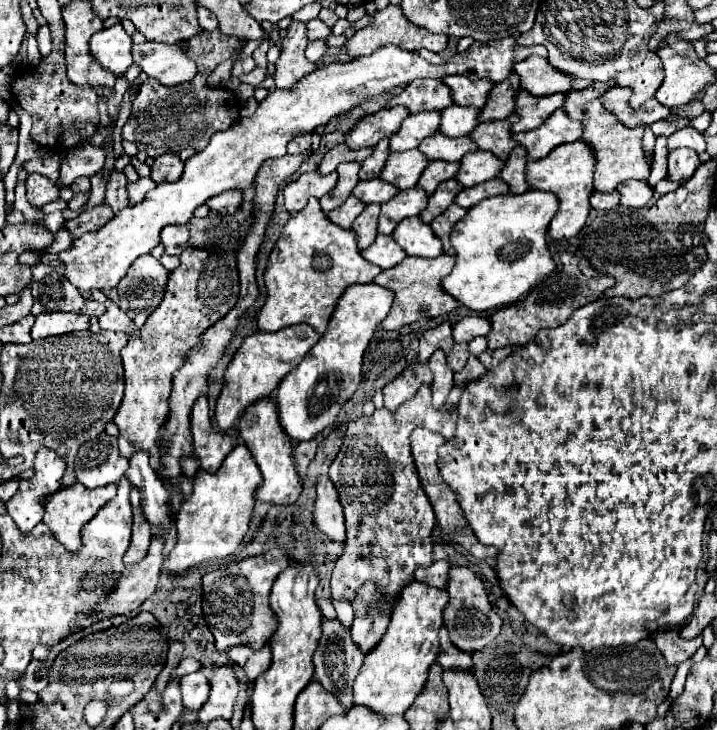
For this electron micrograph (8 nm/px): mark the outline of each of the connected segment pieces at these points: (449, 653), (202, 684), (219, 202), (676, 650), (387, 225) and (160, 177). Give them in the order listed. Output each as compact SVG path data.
M441 626L439 630L439 638L441 638L441 652L437 656L437 662L443 666L443 670L453 670L453 668L461 668L461 670L471 670L471 654L461 652L457 646L453 646L453 642L449 640L447 628Z
M193 672L183 676L181 680L181 696L183 696L183 706L187 710L199 710L209 696L209 682L201 672Z
M229 190L229 192L223 192L221 196L213 196L207 200L206 204L217 214L235 214L241 202L243 202L243 194Z
M663 630L655 636L655 644L663 652L667 664L679 664L683 660L689 660L699 650L701 640L701 636L685 640L677 630Z
M421 188L397 192L397 196L395 196L393 200L389 200L389 202L385 202L385 204L381 206L377 232L379 232L379 234L391 234L393 228L395 228L403 218L417 216L425 206L427 206L427 194L425 194Z
M161 154L155 158L153 166L151 166L151 180L153 182L173 182L179 180L183 172L183 162L177 154Z

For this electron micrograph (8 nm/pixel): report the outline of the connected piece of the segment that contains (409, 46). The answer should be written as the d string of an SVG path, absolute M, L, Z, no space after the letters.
M389 4L385 10L379 10L371 22L371 26L357 30L349 40L347 40L347 52L353 58L365 56L365 54L373 54L377 48L385 46L385 44L397 44L403 50L419 50L419 48L427 48L431 52L441 52L447 48L447 36L437 36L433 32L425 32L425 28L417 28L415 24L409 24L409 20L405 20L405 14L401 12L399 6Z

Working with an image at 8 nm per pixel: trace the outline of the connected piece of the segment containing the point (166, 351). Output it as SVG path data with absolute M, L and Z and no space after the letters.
M187 246L185 252L179 256L181 264L169 272L169 280L165 286L165 296L161 300L161 304L157 306L157 310L147 318L145 326L141 328L141 332L137 336L129 336L127 346L121 350L121 358L123 358L123 368L125 368L125 396L123 402L117 410L117 416L113 418L113 422L119 428L119 452L123 456L131 456L135 450L147 450L151 452L151 464L157 470L159 468L159 432L167 420L169 414L169 394L171 394L171 378L173 372L177 368L181 368L181 364L185 364L185 356L187 352L199 344L199 336L201 332L205 332L207 328L211 328L217 320L221 320L237 302L239 296L239 288L237 288L237 252L239 246L233 252L219 252L219 250L203 250L203 248L193 248Z

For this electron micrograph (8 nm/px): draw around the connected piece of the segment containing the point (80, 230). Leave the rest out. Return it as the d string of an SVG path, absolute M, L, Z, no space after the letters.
M103 202L101 206L93 206L93 208L81 212L77 218L65 222L65 226L69 228L69 232L71 232L75 238L79 238L79 236L83 236L85 232L95 232L95 230L99 230L111 216L113 216L113 210L109 208L109 204Z

